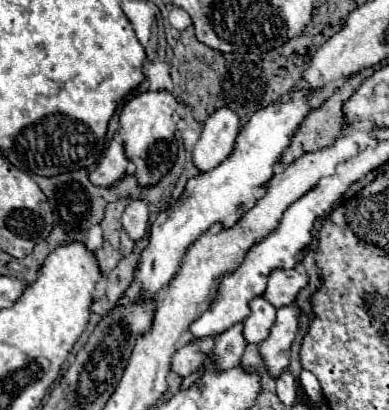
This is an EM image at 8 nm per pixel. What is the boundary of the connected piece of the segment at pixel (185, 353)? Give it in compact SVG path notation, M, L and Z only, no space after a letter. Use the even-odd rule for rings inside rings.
M190 342L188 346L180 348L174 356L172 356L172 372L176 372L180 378L190 376L192 372L196 372L200 366L204 366L206 362L206 354L200 350L200 342Z

